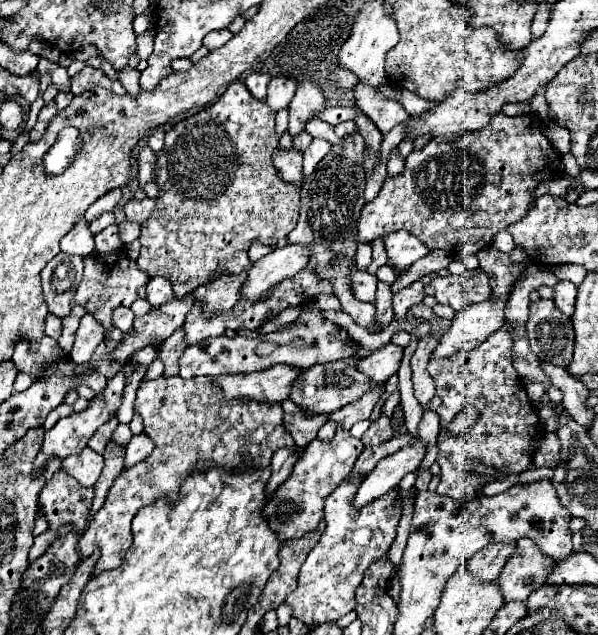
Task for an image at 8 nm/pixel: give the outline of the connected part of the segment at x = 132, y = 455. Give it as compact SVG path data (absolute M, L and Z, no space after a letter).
M147 434L133 436L131 442L125 446L125 450L127 450L125 466L133 466L133 464L145 460L153 452L153 440Z

